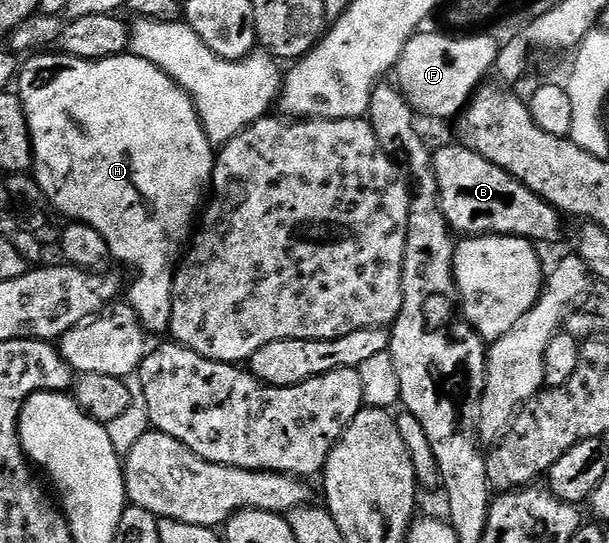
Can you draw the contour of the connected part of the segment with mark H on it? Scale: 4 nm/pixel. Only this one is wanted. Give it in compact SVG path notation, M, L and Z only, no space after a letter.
M63 52L55 53L37 53L32 56L37 56L37 58L30 59L25 66L23 63L18 70L18 86L20 82L18 93L24 105L30 136L32 137L31 173L57 215L65 214L65 219L81 222L90 228L94 228L94 232L98 232L98 236L102 236L102 240L106 240L109 255L113 259L117 258L118 261L125 262L130 269L136 270L136 279L129 286L127 283L126 286L126 294L128 290L126 301L128 305L134 308L138 320L144 325L144 329L149 335L167 335L169 333L170 312L172 311L172 293L174 292L176 268L182 257L182 251L193 233L194 219L205 201L206 191L209 189L212 180L212 169L216 167L216 154L212 141L208 139L202 128L192 97L174 79L166 76L166 72L162 72L162 68L150 64L150 60L142 60L130 52L119 54L113 58L97 58L95 60L74 58L72 55Z

